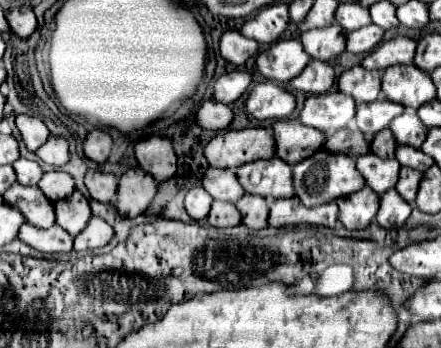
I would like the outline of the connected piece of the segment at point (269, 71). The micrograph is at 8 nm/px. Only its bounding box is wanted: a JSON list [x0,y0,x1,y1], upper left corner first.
[255,39,311,85]

